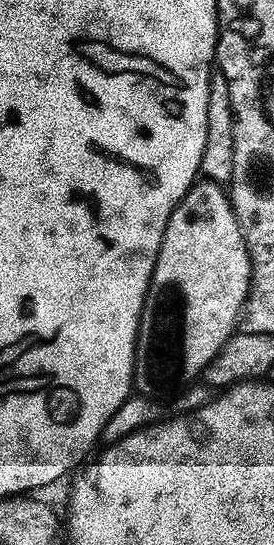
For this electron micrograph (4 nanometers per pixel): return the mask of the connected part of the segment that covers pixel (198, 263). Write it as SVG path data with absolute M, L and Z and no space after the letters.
M200 178L166 222L162 246L158 250L152 280L144 295L140 328L136 332L136 366L134 388L141 396L164 396L175 384L188 386L203 373L229 338L237 331L238 321L246 308L250 287L250 257L238 218L232 209L229 193L223 183Z

